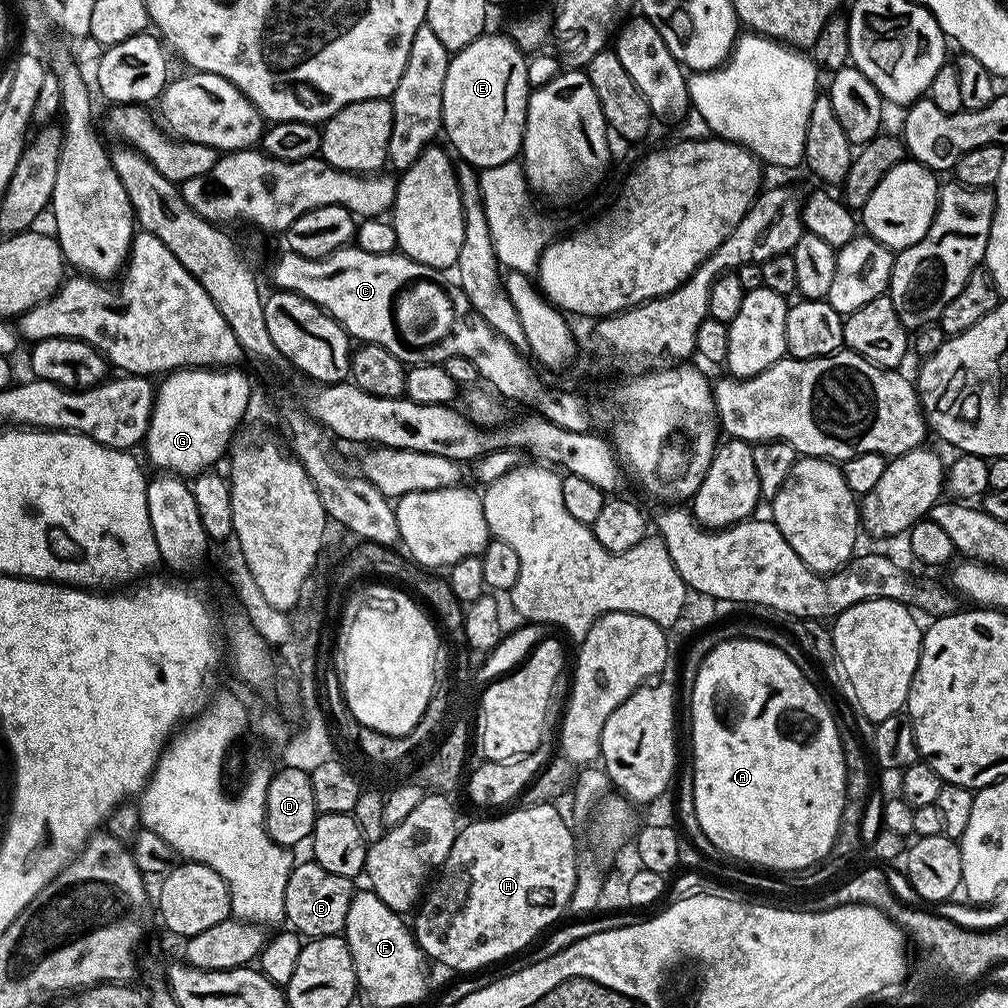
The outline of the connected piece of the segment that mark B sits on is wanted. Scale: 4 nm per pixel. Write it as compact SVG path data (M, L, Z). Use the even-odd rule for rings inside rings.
M315 862L297 863L286 882L284 919L291 931L304 938L339 936L346 926L346 910L354 895L353 881L342 874L330 874Z

